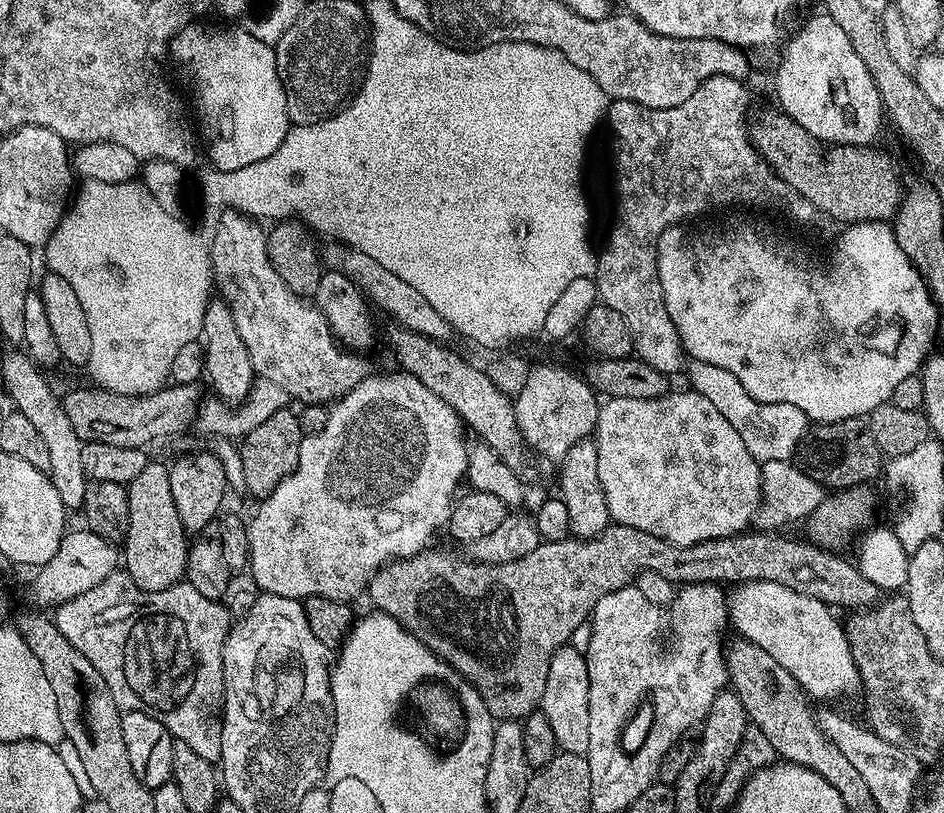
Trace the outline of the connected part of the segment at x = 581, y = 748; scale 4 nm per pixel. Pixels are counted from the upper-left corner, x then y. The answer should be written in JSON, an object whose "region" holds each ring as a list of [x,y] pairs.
{"region":[[[573,646],[559,648],[550,658],[550,670],[546,674],[546,690],[540,699],[540,708],[550,727],[560,752],[573,752],[584,756],[590,746],[590,706],[588,705],[588,661],[585,653]]]}

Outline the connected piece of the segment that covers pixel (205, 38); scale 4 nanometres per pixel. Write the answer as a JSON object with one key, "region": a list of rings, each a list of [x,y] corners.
{"region":[[[196,22],[176,35],[170,45],[171,59],[188,64],[188,80],[192,83],[192,96],[196,99],[196,112],[200,115],[198,128],[202,140],[208,143],[208,156],[216,172],[233,172],[268,158],[282,144],[288,133],[290,121],[286,94],[278,74],[275,47],[260,42],[247,30],[240,28],[203,28]]]}

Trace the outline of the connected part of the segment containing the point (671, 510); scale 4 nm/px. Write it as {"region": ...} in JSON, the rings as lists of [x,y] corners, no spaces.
{"region":[[[669,390],[663,396],[654,398],[608,398],[601,403],[594,439],[598,454],[598,482],[602,482],[602,490],[606,494],[608,515],[617,524],[634,526],[638,530],[646,530],[646,534],[654,534],[666,542],[674,542],[678,546],[694,546],[707,540],[721,540],[727,536],[739,536],[753,523],[760,505],[760,465],[750,450],[746,450],[746,442],[738,435],[738,430],[718,414],[718,410],[698,391],[675,392]]]}

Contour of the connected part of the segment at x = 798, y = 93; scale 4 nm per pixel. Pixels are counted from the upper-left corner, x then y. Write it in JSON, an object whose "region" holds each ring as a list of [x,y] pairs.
{"region":[[[827,14],[812,16],[800,28],[800,33],[789,42],[780,56],[780,65],[776,68],[776,100],[779,111],[788,115],[802,130],[807,132],[813,141],[825,145],[858,144],[869,145],[876,127],[882,120],[880,95],[866,70],[862,66],[862,58],[858,58],[858,50],[846,38],[846,33],[834,18]]]}

